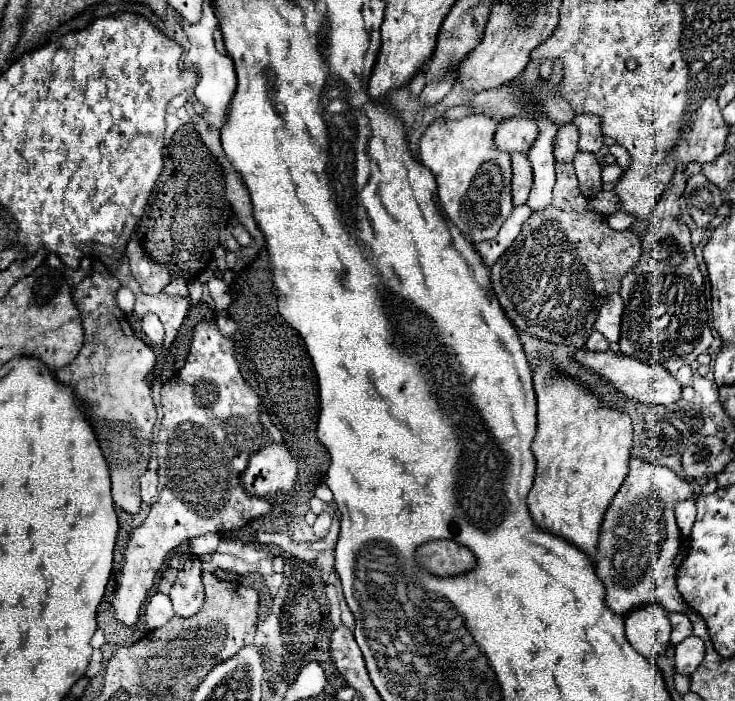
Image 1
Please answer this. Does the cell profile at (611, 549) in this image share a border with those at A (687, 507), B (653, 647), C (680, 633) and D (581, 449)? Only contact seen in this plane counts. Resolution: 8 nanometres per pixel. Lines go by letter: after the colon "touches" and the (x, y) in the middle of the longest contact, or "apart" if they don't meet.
A: touches (675, 517)
B: touches (648, 604)
C: touches (677, 611)
D: touches (608, 506)

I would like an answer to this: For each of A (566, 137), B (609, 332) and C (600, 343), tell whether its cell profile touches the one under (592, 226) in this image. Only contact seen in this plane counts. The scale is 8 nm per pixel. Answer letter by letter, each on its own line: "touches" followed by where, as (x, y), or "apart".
A: touches (564, 162)
B: touches (600, 308)
C: touches (588, 338)

